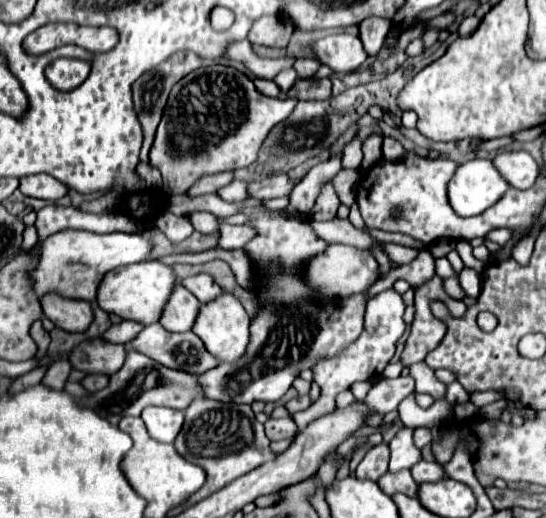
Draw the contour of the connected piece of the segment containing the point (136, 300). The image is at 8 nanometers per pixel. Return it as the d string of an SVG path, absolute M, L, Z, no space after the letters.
M142 261L134 265L124 265L122 269L112 269L102 279L102 285L98 287L98 307L106 313L114 313L122 319L138 321L142 325L156 323L162 315L162 309L174 289L176 275L168 265L162 265L158 261Z

